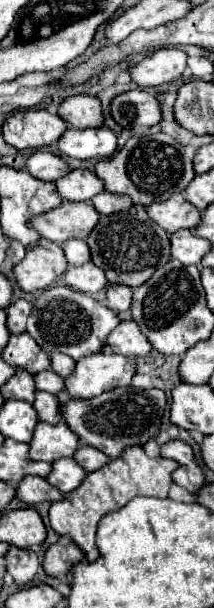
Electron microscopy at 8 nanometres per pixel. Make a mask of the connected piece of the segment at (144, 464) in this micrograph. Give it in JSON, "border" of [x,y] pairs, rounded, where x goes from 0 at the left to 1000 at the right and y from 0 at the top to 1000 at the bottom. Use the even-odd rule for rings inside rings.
{"border":[[[650,732],[584,735],[575,745],[556,748],[556,755],[519,755],[500,762],[500,768],[472,768],[463,775],[416,778],[388,788],[388,794],[369,798],[369,804],[313,811],[294,824],[238,827],[229,857],[238,857],[248,873],[266,873],[276,880],[313,877],[369,896],[369,903],[397,910],[407,923],[444,923],[463,916],[463,903],[444,896],[444,873],[453,873],[463,854],[481,847],[575,834],[593,824],[612,824],[640,814],[780,817],[790,801],[808,794],[799,778],[818,775],[818,768],[827,768],[827,762],[808,755],[687,752],[668,735],[650,735]]]}

